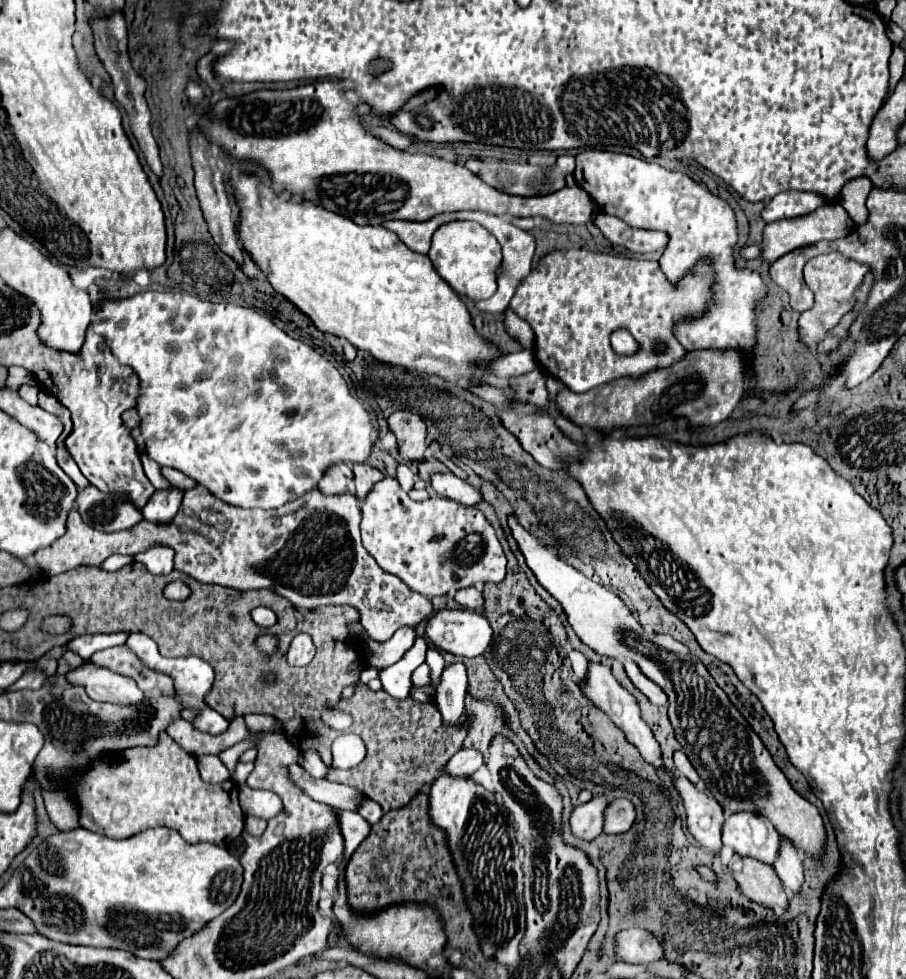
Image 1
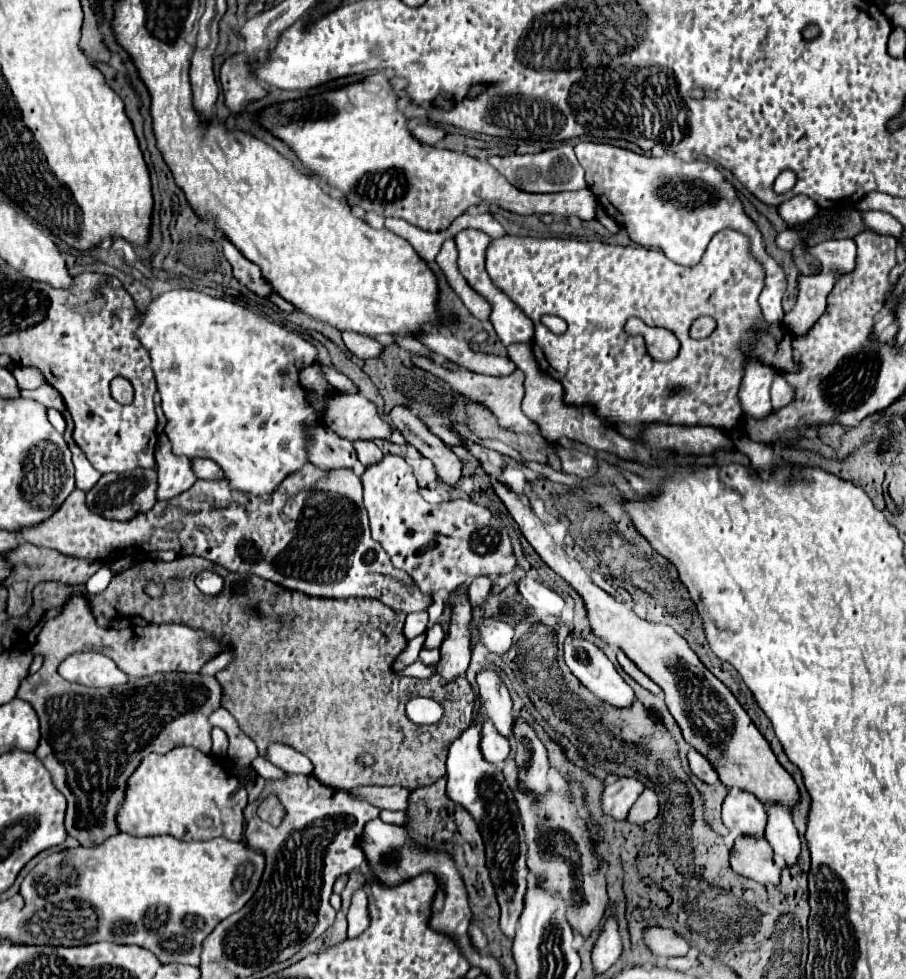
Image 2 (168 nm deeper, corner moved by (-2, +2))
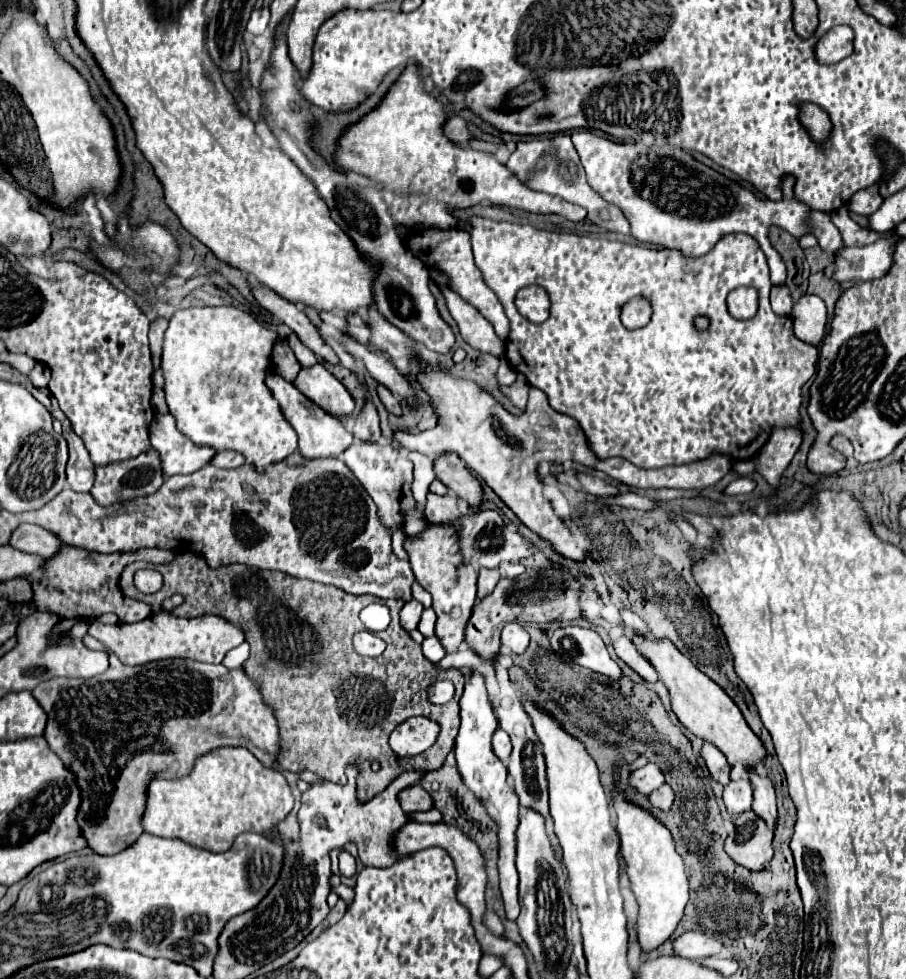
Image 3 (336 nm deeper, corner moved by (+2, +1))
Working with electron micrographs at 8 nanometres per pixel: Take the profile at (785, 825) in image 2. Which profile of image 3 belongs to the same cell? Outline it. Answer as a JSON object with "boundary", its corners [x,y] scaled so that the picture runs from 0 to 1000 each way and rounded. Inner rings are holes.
{"boundary":[[[826,785],[826,794],[830,798],[830,804],[832,804],[832,820],[830,820],[830,826],[845,837],[845,841],[850,845],[857,843],[857,812],[854,812],[854,800],[837,790],[834,785]]]}

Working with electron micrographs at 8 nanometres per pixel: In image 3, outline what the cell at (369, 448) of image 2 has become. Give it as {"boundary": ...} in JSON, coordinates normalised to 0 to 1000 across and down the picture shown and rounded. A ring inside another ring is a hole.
{"boundary":[[[404,410],[400,420],[395,422],[393,434],[391,434],[391,444],[395,448],[411,448],[411,450],[419,448],[419,426],[417,426],[411,410]]]}

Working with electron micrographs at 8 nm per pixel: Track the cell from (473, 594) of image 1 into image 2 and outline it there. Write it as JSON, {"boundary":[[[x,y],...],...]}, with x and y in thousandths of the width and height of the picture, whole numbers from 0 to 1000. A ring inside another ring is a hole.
{"boundary":[[[525,590],[525,592],[521,592],[519,599],[517,599],[517,611],[519,611],[519,615],[523,619],[530,619],[536,613],[541,601],[543,601],[543,597],[541,597],[539,590]]]}

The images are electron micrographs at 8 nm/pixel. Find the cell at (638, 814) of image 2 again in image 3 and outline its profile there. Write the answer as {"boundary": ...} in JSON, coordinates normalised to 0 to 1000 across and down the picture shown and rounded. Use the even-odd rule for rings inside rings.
{"boundary":[[[731,802],[731,804],[726,804],[724,808],[720,808],[717,818],[720,818],[720,822],[737,828],[737,826],[742,824],[742,820],[744,820],[744,814],[746,814],[746,812],[744,812],[744,806],[742,806],[740,802]]]}

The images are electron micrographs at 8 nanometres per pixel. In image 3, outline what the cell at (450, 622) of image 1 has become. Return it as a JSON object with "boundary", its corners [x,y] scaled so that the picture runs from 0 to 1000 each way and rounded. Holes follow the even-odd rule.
{"boundary":[[[561,636],[554,645],[554,661],[563,667],[578,667],[583,663],[585,649],[572,636]]]}

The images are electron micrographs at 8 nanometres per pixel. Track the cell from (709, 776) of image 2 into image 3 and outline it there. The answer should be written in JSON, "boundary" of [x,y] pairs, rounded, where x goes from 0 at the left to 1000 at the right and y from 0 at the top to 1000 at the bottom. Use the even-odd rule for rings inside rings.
{"boundary":[[[777,759],[777,763],[775,763],[775,775],[777,775],[779,783],[784,785],[786,794],[790,798],[795,798],[797,802],[804,802],[804,798],[806,798],[806,794],[804,794],[806,792],[806,781],[804,781],[799,769],[790,761]]]}

